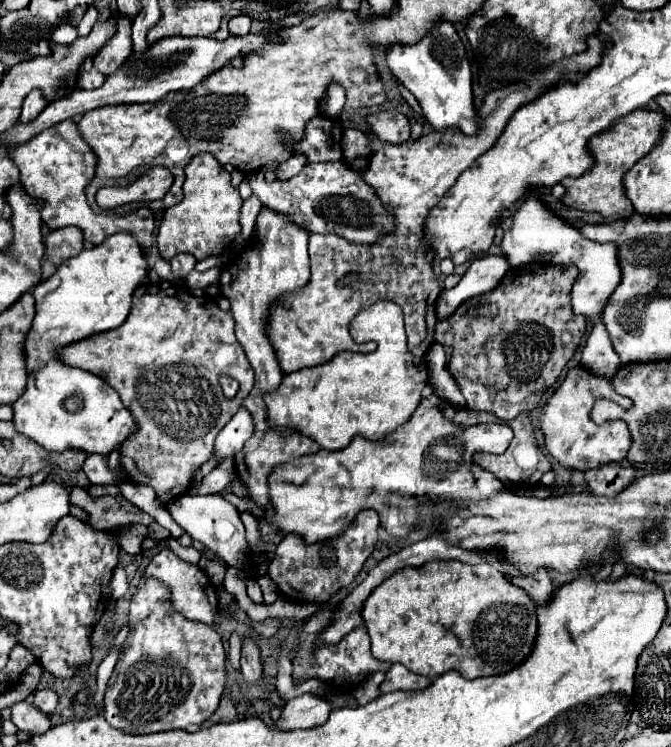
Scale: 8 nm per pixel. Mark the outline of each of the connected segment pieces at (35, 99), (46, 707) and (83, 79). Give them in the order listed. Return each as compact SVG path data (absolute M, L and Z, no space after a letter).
M35 89L35 91L31 91L27 97L25 97L25 101L23 101L23 111L21 111L21 123L29 123L31 119L35 119L43 109L45 109L45 105L47 105L47 101L45 101L45 97L39 93L39 89Z
M43 689L43 691L37 691L33 695L33 705L45 713L45 715L51 715L55 709L57 709L57 695L49 689Z
M95 67L91 71L79 71L79 79L77 85L81 89L95 89L101 85L101 81L105 81L105 75L101 75L101 71L97 71Z

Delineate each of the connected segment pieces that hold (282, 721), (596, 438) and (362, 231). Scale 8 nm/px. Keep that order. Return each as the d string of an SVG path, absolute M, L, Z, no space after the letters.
M311 693L287 701L281 709L281 717L275 721L275 729L293 731L293 729L311 729L323 725L331 713L331 705Z
M581 365L571 367L563 383L559 385L559 389L553 393L551 399L547 399L543 407L543 415L539 417L539 429L545 435L545 449L563 467L589 471L603 463L617 463L625 459L631 447L631 435L629 435L627 423L625 421L609 421L603 425L593 423L589 413L597 399L611 399L621 407L633 405L631 399L617 395L605 377L597 377Z
M313 163L289 181L265 181L263 171L245 173L253 193L265 207L285 213L297 225L303 225L309 233L335 233L351 243L371 245L393 229L393 215L381 205L373 187L369 187L357 171L347 163Z

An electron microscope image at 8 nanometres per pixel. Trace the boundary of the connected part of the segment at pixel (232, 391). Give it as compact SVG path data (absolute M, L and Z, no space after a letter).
M221 376L219 379L221 389L223 389L223 395L227 399L233 399L238 391L238 382L228 376Z

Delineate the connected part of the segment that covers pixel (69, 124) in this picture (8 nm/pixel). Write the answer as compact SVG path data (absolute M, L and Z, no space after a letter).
M73 119L61 121L61 125L53 125L53 129L41 131L37 137L27 141L21 147L13 147L9 151L11 161L17 165L21 173L21 187L37 201L41 201L41 219L49 229L59 227L79 227L85 235L85 241L99 245L105 237L127 231L131 233L143 249L147 249L154 240L155 219L151 211L146 217L122 217L95 215L85 199L85 187L93 179L95 169L95 155L83 137L77 131Z

